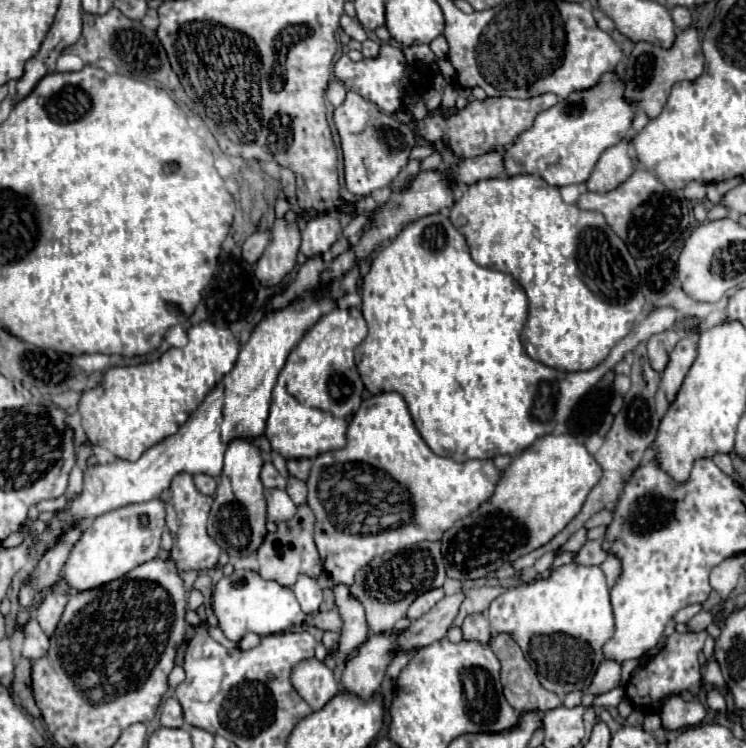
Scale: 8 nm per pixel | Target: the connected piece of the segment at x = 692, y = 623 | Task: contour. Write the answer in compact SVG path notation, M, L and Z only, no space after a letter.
M701 610L701 612L695 614L687 624L689 624L689 628L691 628L693 632L705 630L705 628L711 624L711 612L709 612L709 610Z

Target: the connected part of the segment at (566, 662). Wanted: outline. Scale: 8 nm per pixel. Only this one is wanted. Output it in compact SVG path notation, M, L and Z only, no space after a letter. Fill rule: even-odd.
M575 562L557 568L547 580L535 580L533 584L523 584L497 596L487 610L487 620L491 624L491 634L507 632L513 636L513 640L521 646L527 662L535 664L543 688L559 696L565 696L573 690L589 690L593 676L603 660L603 644L613 636L613 610L605 574L599 566L581 566Z

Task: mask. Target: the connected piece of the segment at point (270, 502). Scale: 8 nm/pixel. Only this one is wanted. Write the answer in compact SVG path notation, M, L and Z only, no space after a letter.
M279 488L265 490L265 498L267 498L267 520L269 522L285 522L295 516L297 506L293 504L293 500L289 498L285 490L279 490Z

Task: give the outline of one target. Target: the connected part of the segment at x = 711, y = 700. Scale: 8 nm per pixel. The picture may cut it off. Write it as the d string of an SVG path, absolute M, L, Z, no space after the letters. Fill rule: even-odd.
M709 688L705 702L707 702L707 706L712 710L726 709L726 701L725 698L723 698L723 694L719 692L719 688Z

